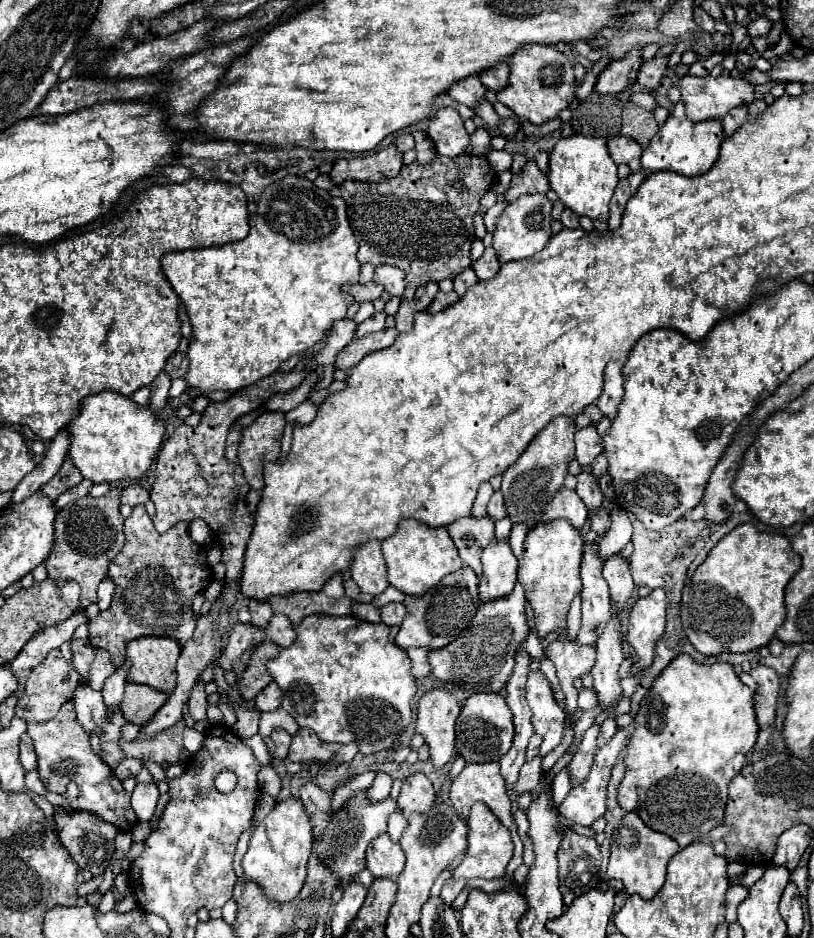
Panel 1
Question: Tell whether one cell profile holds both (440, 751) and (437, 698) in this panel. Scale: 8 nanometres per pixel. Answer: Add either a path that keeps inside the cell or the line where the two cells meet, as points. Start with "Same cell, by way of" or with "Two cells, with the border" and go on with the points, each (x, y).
Same cell, by way of (435, 725)

